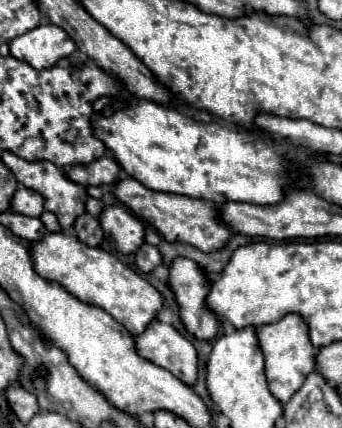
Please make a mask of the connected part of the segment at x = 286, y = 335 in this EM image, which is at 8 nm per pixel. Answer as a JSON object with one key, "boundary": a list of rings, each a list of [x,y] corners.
{"boundary":[[[287,314],[275,324],[259,326],[257,336],[265,354],[265,374],[269,390],[281,404],[287,404],[291,396],[301,388],[305,378],[315,370],[315,346],[309,340],[309,328],[299,314]]]}

